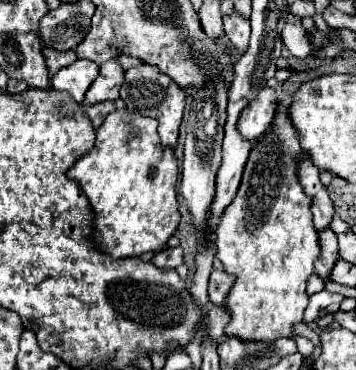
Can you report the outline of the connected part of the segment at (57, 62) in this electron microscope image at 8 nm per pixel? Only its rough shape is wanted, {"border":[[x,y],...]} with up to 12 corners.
{"border":[[42,50],[50,74],[76,62],[76,52]]}

